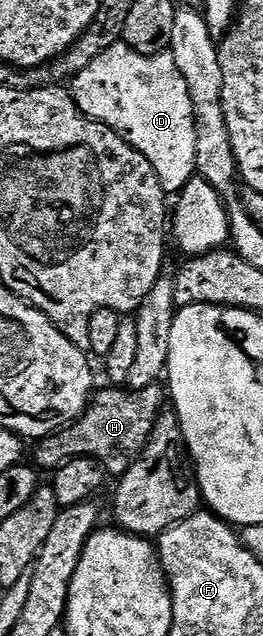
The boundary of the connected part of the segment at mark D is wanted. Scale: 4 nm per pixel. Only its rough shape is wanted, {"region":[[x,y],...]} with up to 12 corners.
{"region":[[121,43],[72,78],[80,112],[196,176],[194,104],[169,51]]}

